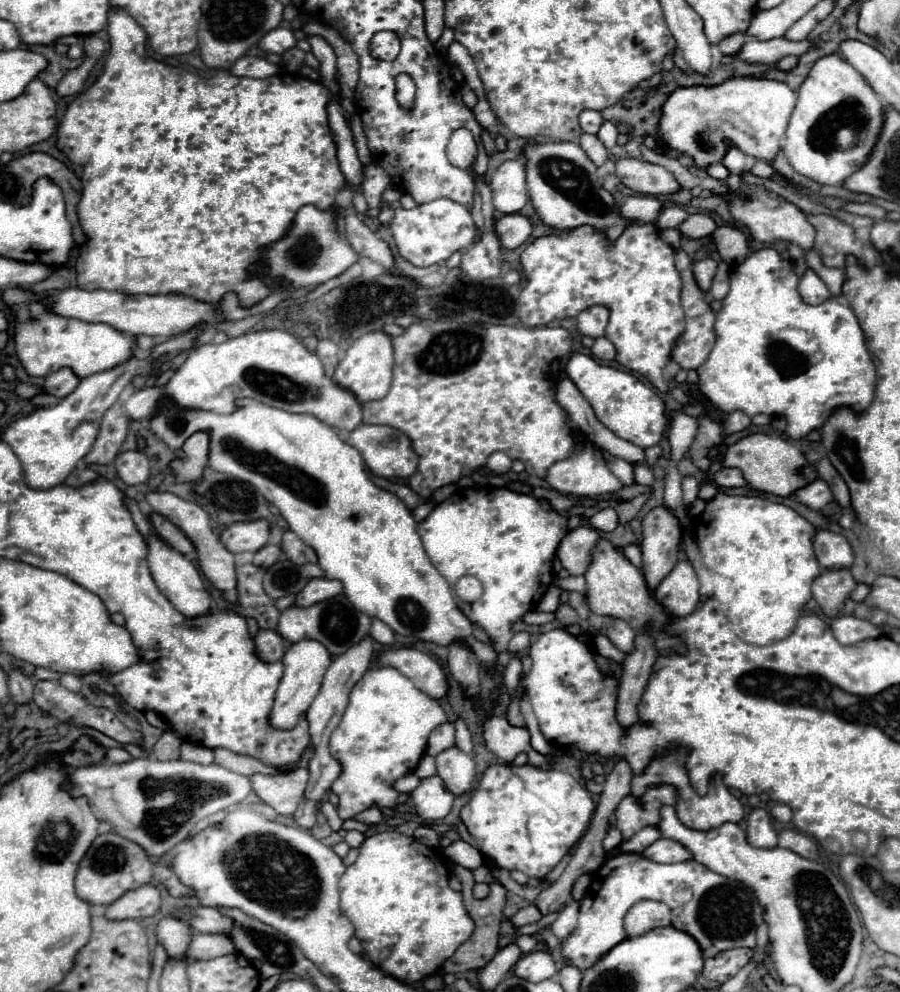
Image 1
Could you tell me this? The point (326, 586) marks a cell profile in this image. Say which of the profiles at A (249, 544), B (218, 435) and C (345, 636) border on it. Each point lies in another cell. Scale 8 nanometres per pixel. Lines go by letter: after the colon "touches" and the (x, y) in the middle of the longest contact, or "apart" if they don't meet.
A: apart
B: touches (337, 580)
C: touches (318, 601)

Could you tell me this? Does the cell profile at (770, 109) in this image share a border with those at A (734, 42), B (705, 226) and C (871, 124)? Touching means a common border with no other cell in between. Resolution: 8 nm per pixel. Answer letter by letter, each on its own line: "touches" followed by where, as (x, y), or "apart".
A: apart
B: apart
C: touches (786, 128)

